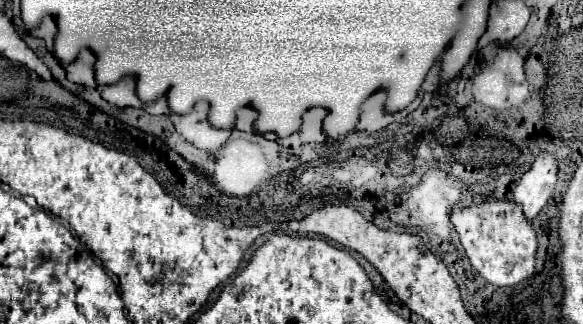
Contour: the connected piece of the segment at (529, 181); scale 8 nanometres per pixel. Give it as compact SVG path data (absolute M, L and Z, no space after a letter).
M544 151L522 175L518 187L514 189L514 201L522 205L524 215L528 219L534 219L554 195L556 183L558 183L558 159L554 153Z

